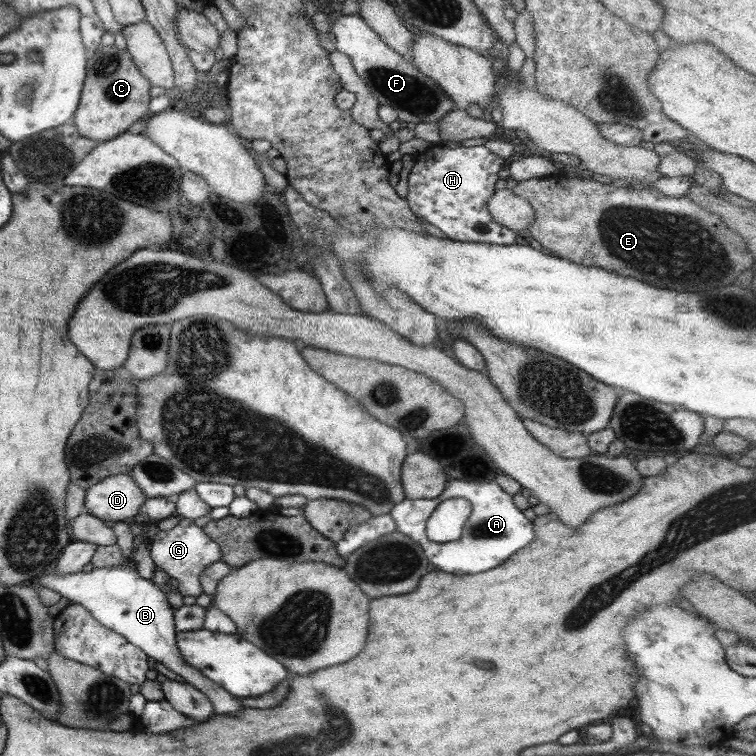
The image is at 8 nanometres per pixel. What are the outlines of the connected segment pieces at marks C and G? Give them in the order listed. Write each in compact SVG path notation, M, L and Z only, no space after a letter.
M99 46L86 60L86 77L71 122L89 140L111 140L121 134L148 110L149 81L137 70L126 49Z
M180 519L171 529L158 530L150 541L150 557L169 578L177 580L176 591L181 596L197 597L201 594L199 573L209 564L219 560L220 550L218 544L213 542L201 528L197 527L192 520Z

